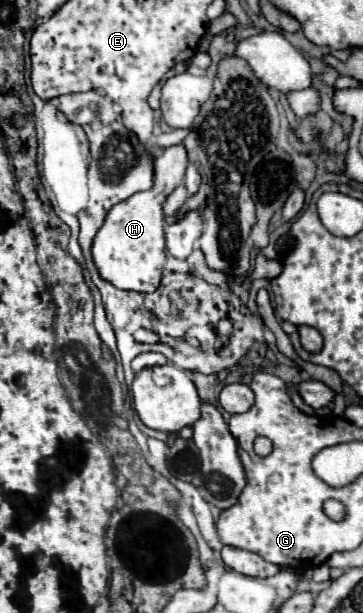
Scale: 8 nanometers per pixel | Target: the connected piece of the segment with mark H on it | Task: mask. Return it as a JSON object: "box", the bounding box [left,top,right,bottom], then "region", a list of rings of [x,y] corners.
{"box":[93,145,187,293],"region":[[[183,145],[167,147],[159,157],[155,157],[155,185],[145,195],[131,195],[129,199],[115,205],[103,227],[93,241],[93,259],[101,277],[119,289],[153,293],[159,287],[161,271],[167,259],[165,253],[165,213],[163,203],[169,193],[173,193],[187,169],[187,151]]]}

